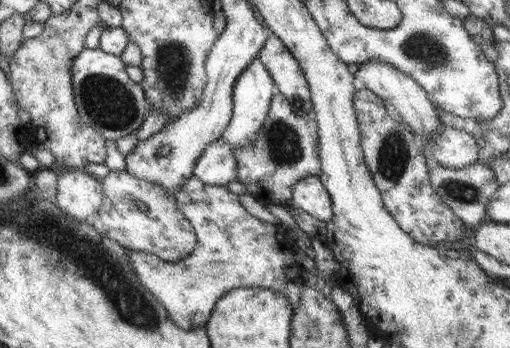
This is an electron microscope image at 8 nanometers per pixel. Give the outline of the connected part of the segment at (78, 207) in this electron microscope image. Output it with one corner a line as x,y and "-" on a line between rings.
69,169
58,176
57,208
77,222
88,222
103,204
100,180
82,169

